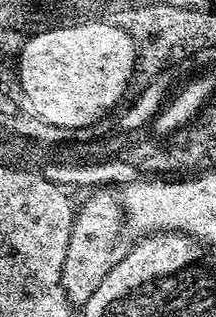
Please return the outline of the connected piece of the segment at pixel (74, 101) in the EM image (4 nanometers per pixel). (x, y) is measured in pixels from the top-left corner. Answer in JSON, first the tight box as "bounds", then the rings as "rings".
{"bounds":[16,22,140,129],"rings":[[[83,22],[82,25],[67,25],[64,31],[45,32],[23,40],[21,49],[16,53],[16,58],[18,58],[18,85],[22,88],[22,93],[26,96],[27,103],[31,105],[27,106],[32,110],[35,117],[61,129],[83,129],[89,125],[99,124],[103,120],[102,113],[108,112],[118,100],[121,102],[127,96],[127,85],[131,78],[131,64],[140,61],[140,55],[138,55],[137,51],[139,53],[136,42],[129,34],[120,27],[110,26],[107,22]]]}

